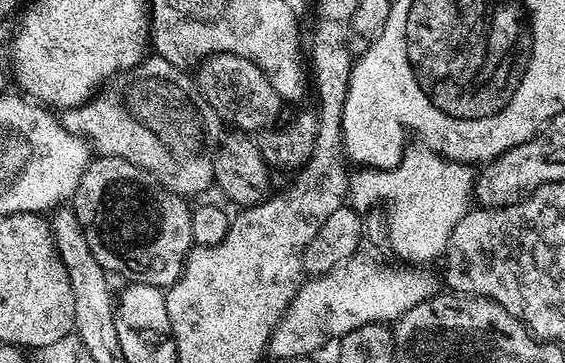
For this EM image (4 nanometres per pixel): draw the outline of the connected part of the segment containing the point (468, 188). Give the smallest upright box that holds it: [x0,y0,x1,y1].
[364,149,474,265]

